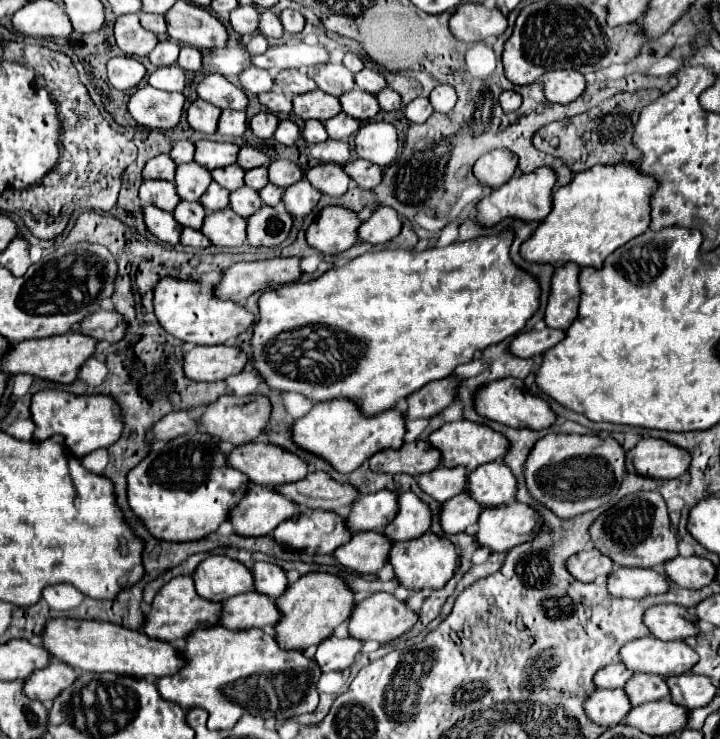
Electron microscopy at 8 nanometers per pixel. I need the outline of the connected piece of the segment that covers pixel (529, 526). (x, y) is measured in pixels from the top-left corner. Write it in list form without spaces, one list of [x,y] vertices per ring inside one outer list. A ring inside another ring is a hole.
[[[513,502],[503,508],[485,508],[477,520],[475,542],[489,552],[507,552],[535,536],[541,528],[541,516],[521,504]]]

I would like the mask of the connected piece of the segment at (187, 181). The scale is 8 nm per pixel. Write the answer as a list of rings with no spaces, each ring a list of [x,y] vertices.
[[[187,162],[177,166],[175,186],[181,200],[199,200],[199,196],[211,184],[211,172],[195,162]]]

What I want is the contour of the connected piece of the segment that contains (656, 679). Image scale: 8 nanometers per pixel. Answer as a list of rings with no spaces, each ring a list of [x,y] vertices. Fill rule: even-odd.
[[[633,674],[627,684],[623,686],[631,706],[639,706],[651,700],[665,700],[669,698],[667,684],[661,676],[647,676],[647,674]]]

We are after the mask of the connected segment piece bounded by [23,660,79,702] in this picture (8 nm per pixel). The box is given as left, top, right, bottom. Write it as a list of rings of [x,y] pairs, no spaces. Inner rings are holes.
[[[51,660],[47,668],[35,670],[23,682],[23,692],[31,700],[53,700],[55,696],[59,696],[63,688],[67,688],[67,684],[71,684],[71,680],[75,680],[75,676],[79,674],[73,668],[67,668],[63,664],[57,664],[57,660]]]

